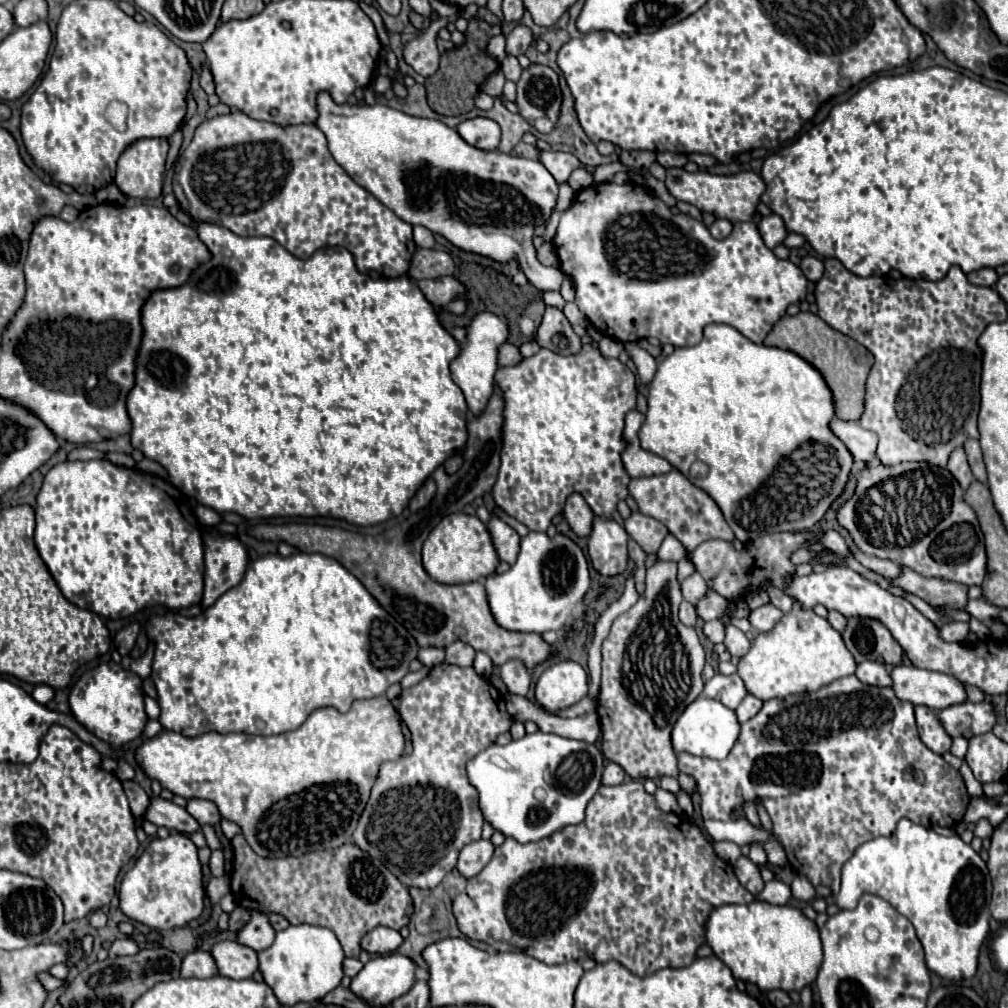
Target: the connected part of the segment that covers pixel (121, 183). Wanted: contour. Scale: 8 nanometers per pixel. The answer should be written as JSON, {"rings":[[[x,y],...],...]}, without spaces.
{"rings":[[[140,138],[126,146],[118,158],[116,186],[130,198],[158,198],[162,194],[166,138]]]}

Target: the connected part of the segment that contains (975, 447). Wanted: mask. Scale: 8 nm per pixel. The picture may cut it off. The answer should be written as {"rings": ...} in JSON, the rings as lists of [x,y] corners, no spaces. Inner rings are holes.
{"rings":[[[968,438],[964,442],[964,450],[966,450],[966,456],[968,456],[968,462],[970,462],[970,468],[972,468],[972,474],[978,482],[986,484],[986,466],[984,466],[984,460],[982,460],[982,450],[980,450],[980,444],[978,440],[972,440]]]}

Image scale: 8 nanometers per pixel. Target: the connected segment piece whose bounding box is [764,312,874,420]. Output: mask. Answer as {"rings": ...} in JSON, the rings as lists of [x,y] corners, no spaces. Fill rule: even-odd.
{"rings":[[[800,312],[796,316],[784,314],[772,326],[764,344],[798,354],[800,358],[804,358],[808,364],[812,364],[824,376],[824,380],[832,392],[832,398],[834,398],[836,418],[858,420],[862,416],[862,412],[864,412],[864,384],[866,384],[866,378],[868,378],[874,358],[856,340],[844,336],[838,330],[832,330],[826,322],[822,322],[822,318],[814,316],[812,312]]]}

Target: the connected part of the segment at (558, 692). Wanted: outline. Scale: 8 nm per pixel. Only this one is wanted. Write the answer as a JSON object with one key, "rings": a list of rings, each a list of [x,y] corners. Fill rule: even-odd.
{"rings":[[[562,660],[542,672],[536,682],[536,702],[548,710],[564,710],[588,694],[588,674],[578,662]]]}

